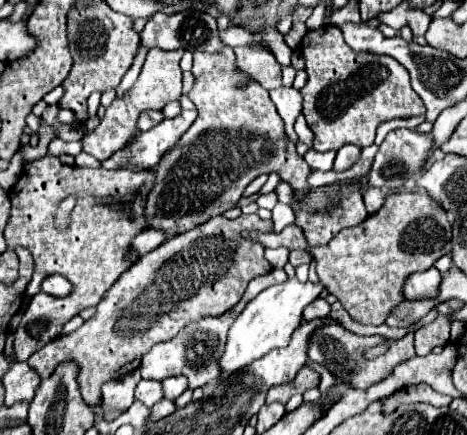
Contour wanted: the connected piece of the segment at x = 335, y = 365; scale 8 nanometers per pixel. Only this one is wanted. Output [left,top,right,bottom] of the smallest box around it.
[307,324,415,388]

